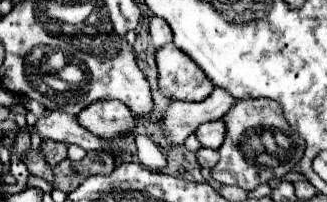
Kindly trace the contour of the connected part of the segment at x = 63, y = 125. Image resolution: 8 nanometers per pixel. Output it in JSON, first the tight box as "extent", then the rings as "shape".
{"extent":[33,111,111,151],"shape":[[[47,111],[39,121],[33,125],[33,131],[43,139],[43,141],[61,141],[61,143],[75,143],[83,147],[85,151],[91,149],[103,149],[111,151],[107,143],[101,141],[101,137],[85,131],[73,115],[61,113],[61,111]]]}

